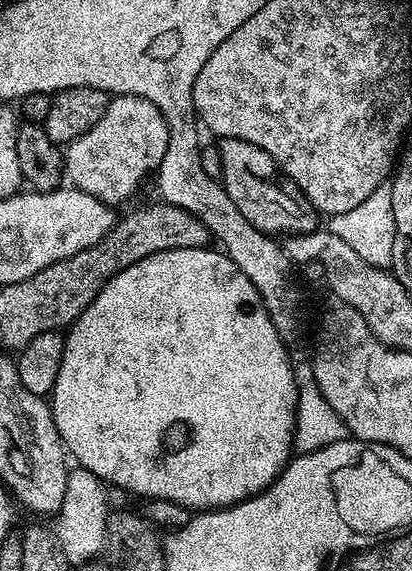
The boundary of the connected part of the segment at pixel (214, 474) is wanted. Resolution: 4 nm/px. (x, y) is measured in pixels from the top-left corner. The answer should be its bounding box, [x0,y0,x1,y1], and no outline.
[51,246,297,512]

